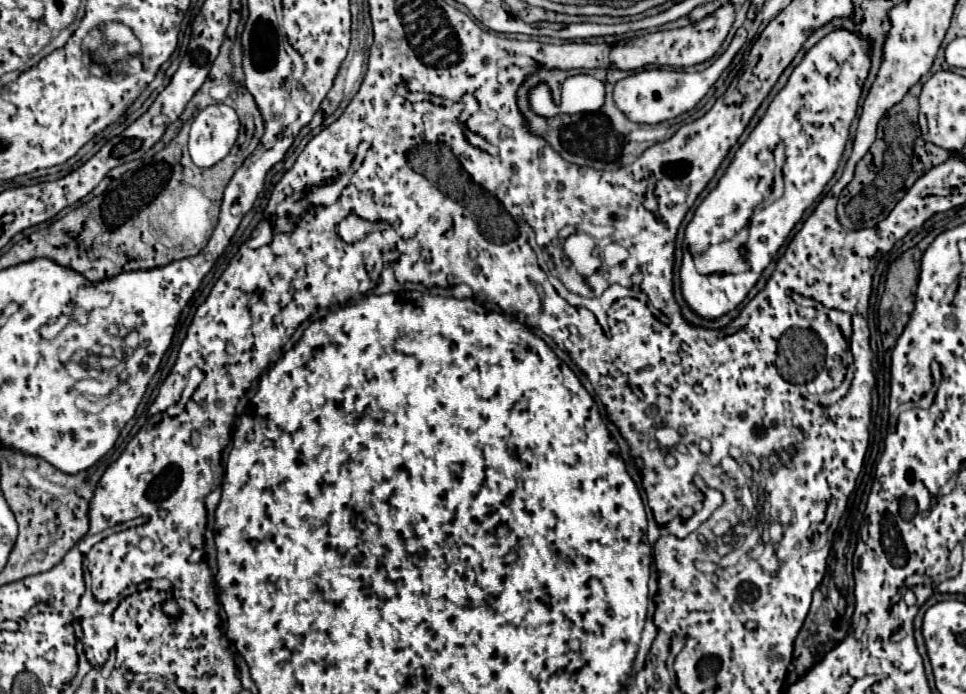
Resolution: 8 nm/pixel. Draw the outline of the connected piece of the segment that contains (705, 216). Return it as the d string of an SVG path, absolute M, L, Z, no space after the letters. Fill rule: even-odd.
M834 31L826 35L820 43L816 43L802 63L792 71L788 85L772 99L766 115L760 119L760 123L752 129L748 139L742 143L742 147L736 151L734 161L726 169L724 177L718 181L718 187L710 191L710 195L702 201L702 205L696 209L694 219L686 227L686 241L684 241L684 259L682 259L682 295L688 301L688 305L702 317L716 319L728 311L732 311L736 305L740 305L748 291L756 285L760 273L766 269L766 265L772 261L772 257L778 253L794 225L802 219L804 211L818 199L818 195L824 191L826 183L832 179L834 171L838 169L838 163L844 153L844 145L848 141L848 129L852 119L856 117L858 99L862 95L862 85L870 69L870 57L868 57L868 43L858 39L856 35L848 31ZM778 143L784 143L786 147L786 161L782 167L784 175L784 193L780 199L768 203L772 195L774 185L774 149ZM738 231L748 231L748 247L750 247L750 267L752 271L746 273L712 273L702 275L694 267L694 255L702 249L706 249L712 243L720 243L726 239L732 239Z

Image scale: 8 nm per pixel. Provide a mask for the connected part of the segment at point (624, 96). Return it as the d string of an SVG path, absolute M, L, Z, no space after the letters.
M741 27L734 35L727 50L707 69L700 73L686 73L686 71L666 71L666 69L646 69L632 73L630 77L622 79L614 87L614 103L616 107L634 123L660 123L666 119L674 119L686 111L690 111L714 85L714 81L721 76L731 64L738 51L747 42L747 31Z

